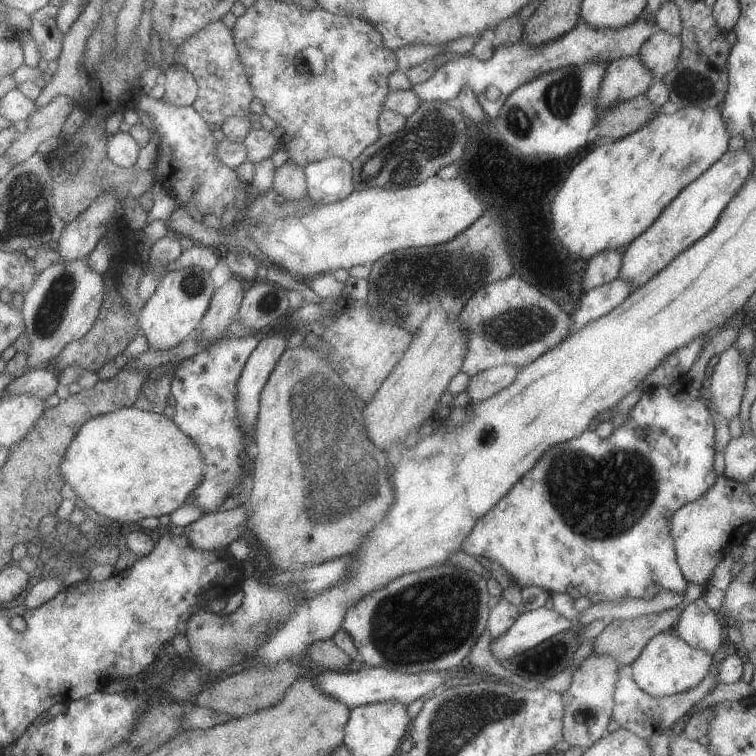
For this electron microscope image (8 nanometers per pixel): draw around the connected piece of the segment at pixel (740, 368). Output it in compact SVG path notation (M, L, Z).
M732 345L719 354L719 362L711 368L710 406L733 428L731 420L738 416L748 376L747 363Z

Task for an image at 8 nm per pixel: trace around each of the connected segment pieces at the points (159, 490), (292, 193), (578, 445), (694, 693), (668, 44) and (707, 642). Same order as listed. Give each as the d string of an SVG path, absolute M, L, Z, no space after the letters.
M128 407L89 420L81 428L66 455L62 474L87 506L104 518L130 527L142 518L158 517L164 521L186 504L205 479L206 463L195 440L173 419L163 413Z
M287 160L275 173L273 190L288 202L301 201L309 196L304 168Z
M689 380L674 381L670 386L658 387L653 390L645 390L639 400L627 414L627 419L619 428L615 428L607 438L598 438L595 432L585 430L580 437L558 446L553 446L541 461L507 494L507 497L498 503L480 522L477 522L473 533L464 543L464 551L482 561L499 562L507 573L515 580L519 588L544 587L553 593L569 593L570 598L588 598L591 605L602 601L629 598L650 600L659 592L656 588L670 591L674 594L684 595L688 583L684 581L681 570L676 564L673 540L668 532L668 519L683 505L702 496L716 480L713 471L714 450L714 423L712 414L706 406L704 397L700 394L699 386L695 382L689 384Z
M710 666L707 674L703 676L703 679L695 687L665 697L651 697L649 694L643 692L643 690L640 690L631 678L618 676L612 697L614 703L612 720L615 721L621 729L626 729L641 739L649 739L653 731L668 732L675 725L675 722L685 715L694 704L697 704L699 700L716 688L716 685L719 683L718 677L716 676L717 674L718 668Z
M657 28L641 44L638 56L655 79L660 80L677 65L681 44L679 36L676 37Z
M700 597L682 605L682 612L672 632L692 648L714 655L725 640L725 622Z

